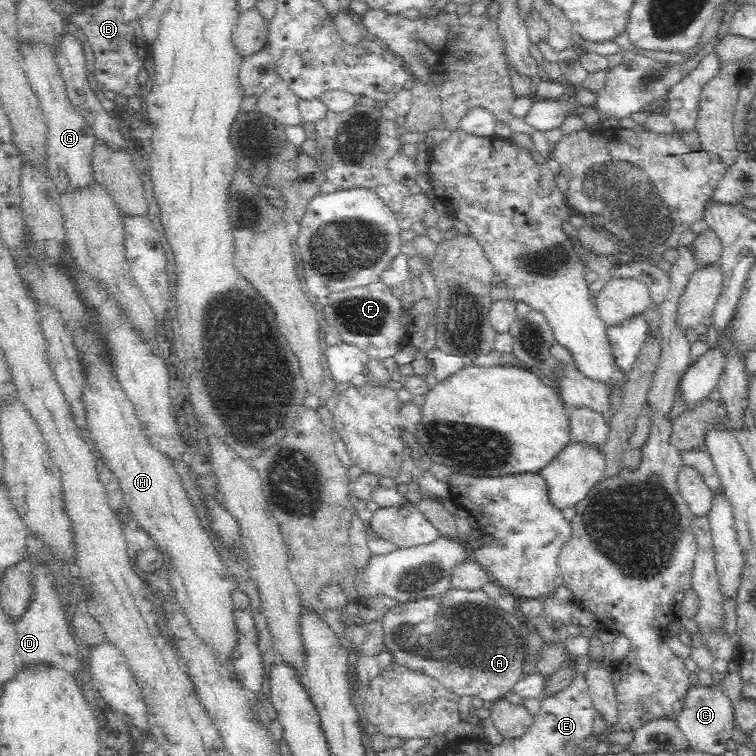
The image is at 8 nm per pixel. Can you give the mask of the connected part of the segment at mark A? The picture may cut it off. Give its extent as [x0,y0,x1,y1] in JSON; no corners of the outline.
[381,588,525,702]

